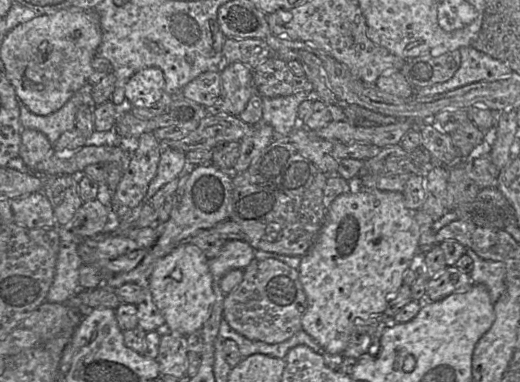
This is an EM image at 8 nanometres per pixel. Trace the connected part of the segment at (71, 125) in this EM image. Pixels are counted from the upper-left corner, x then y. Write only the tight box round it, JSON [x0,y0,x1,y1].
[20,84,95,145]

